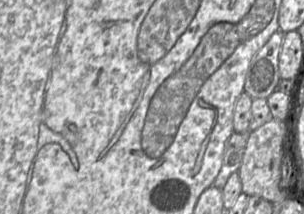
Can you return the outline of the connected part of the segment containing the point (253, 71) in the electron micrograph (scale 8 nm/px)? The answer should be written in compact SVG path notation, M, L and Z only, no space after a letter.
M280 30L274 32L251 60L245 77L244 92L252 99L267 99L282 79L278 63L284 34Z

